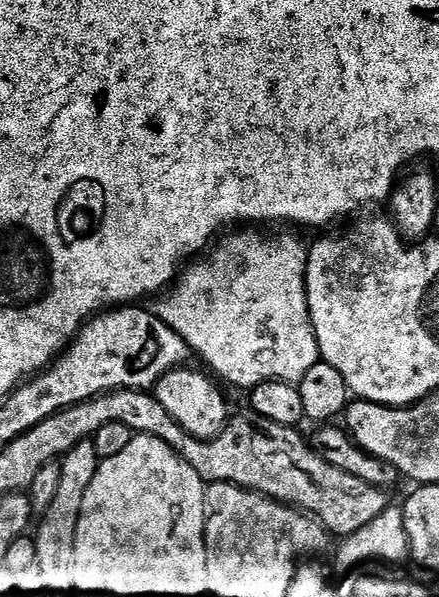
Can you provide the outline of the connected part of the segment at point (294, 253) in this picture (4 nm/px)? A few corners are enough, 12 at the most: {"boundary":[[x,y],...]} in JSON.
{"boundary":[[223,236],[153,312],[223,382],[320,363],[307,242]]}

